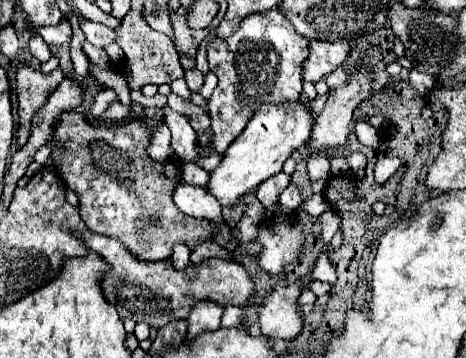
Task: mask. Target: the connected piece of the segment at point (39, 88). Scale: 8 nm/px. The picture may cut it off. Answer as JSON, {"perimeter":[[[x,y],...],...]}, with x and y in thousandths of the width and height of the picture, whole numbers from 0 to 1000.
{"perimeter":[[[64,184],[39,190],[34,207],[34,268],[39,268],[39,413],[47,413],[69,363],[69,335],[77,313],[94,296],[112,251],[120,251],[124,229],[142,212],[139,201],[122,187],[105,207],[90,207]]]}

